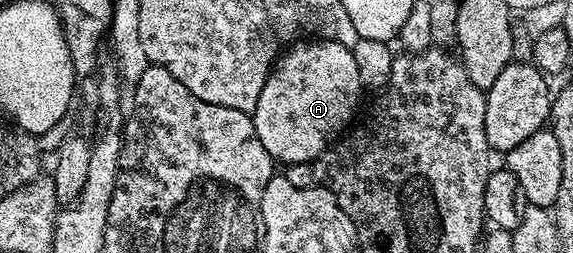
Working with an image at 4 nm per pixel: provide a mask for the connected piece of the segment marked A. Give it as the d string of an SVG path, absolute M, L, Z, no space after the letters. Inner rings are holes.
M321 38L295 43L271 68L264 90L260 90L260 102L256 102L256 110L252 113L256 134L264 150L268 150L270 159L279 165L307 164L325 152L331 141L343 131L341 128L353 118L362 95L360 70L356 70L356 58L351 49L335 40Z

